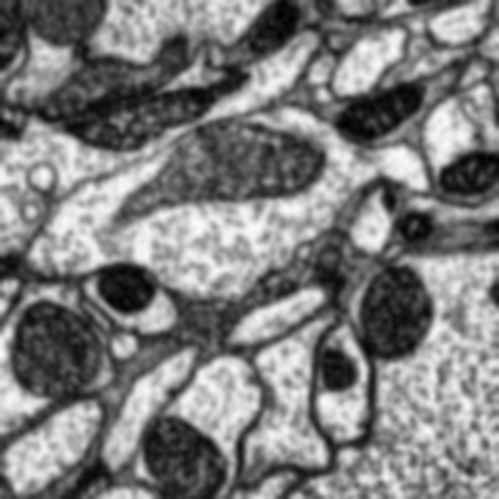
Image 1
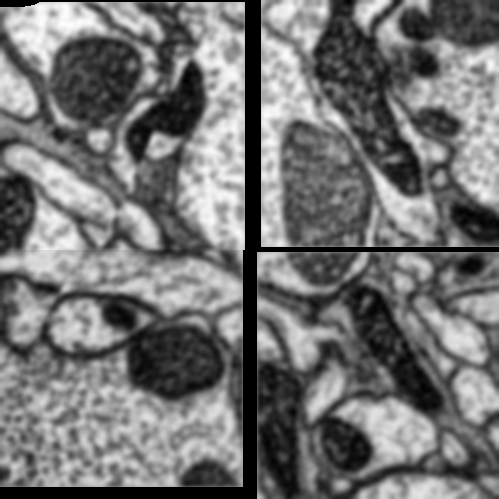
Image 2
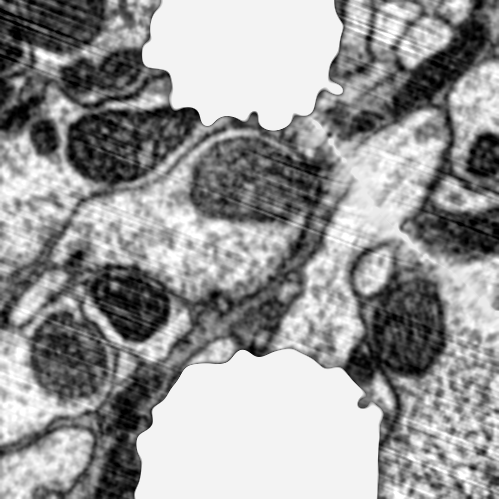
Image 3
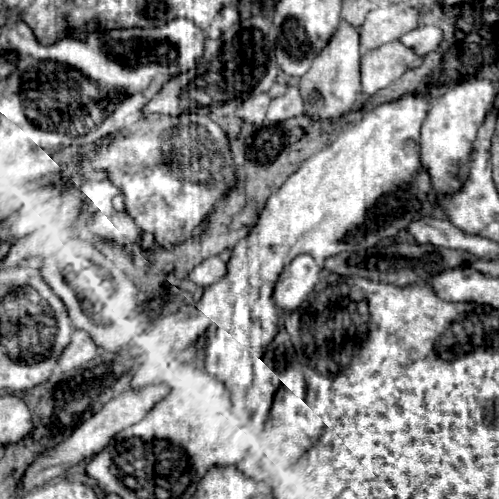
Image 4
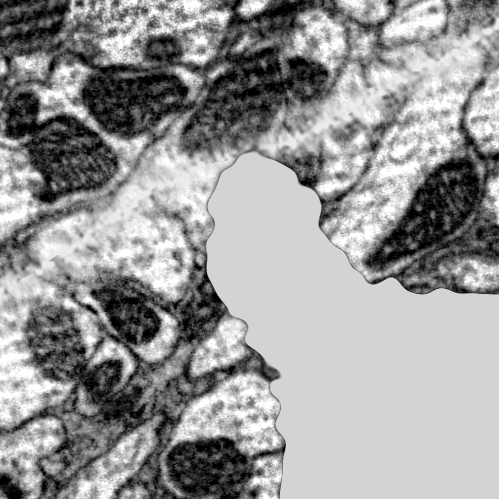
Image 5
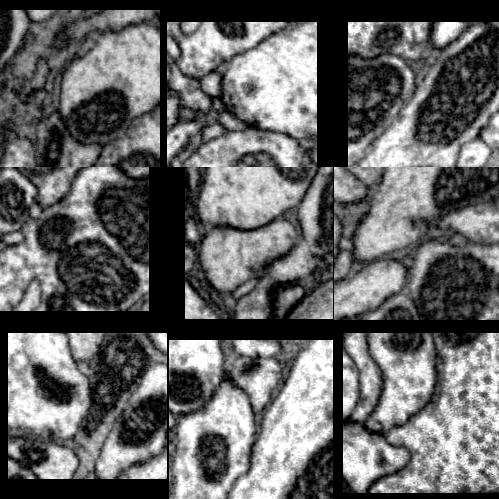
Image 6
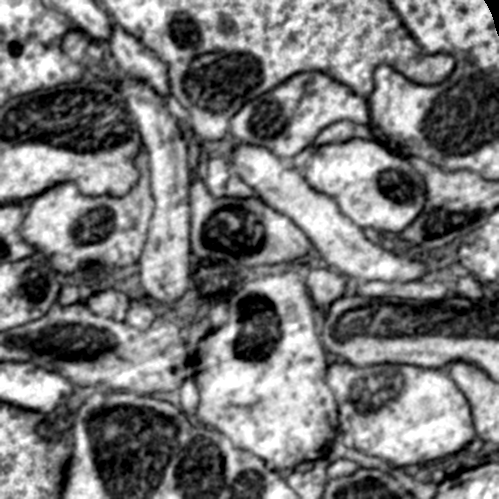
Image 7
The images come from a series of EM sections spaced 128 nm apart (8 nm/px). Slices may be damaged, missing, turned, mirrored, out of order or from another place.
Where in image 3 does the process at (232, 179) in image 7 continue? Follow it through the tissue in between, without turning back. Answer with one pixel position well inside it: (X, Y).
(286, 292)

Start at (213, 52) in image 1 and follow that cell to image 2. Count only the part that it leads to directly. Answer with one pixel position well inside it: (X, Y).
(440, 180)

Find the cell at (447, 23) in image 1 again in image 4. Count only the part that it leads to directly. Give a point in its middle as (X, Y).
(380, 67)

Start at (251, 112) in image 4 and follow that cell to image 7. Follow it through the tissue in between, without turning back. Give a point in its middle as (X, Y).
(141, 316)

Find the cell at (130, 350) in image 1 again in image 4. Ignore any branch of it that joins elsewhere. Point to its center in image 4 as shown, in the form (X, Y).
(81, 351)

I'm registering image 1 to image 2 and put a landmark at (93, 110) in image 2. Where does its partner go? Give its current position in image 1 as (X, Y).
(90, 348)

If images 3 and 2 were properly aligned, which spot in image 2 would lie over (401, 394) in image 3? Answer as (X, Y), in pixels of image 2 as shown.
(108, 364)

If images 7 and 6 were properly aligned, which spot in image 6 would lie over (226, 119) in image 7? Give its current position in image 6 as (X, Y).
(418, 288)

